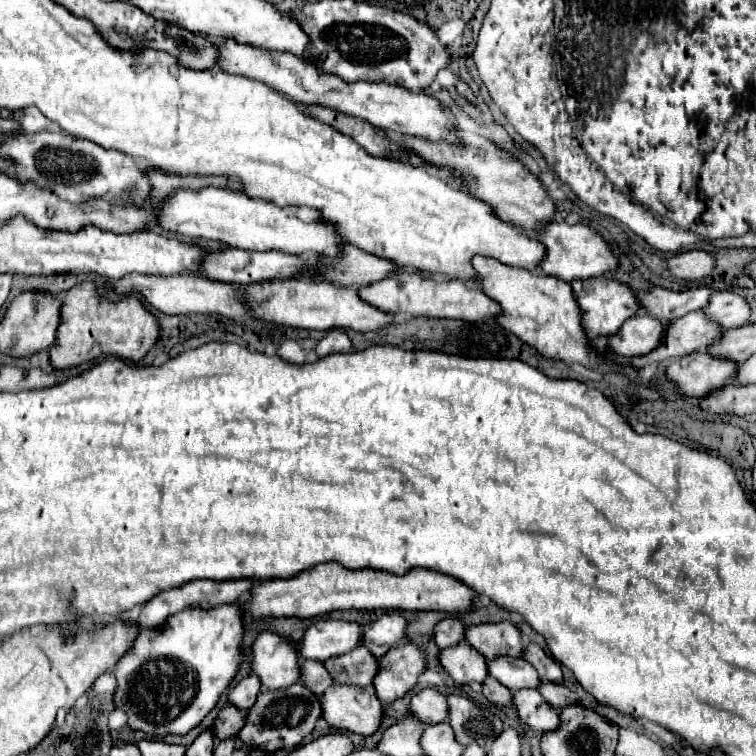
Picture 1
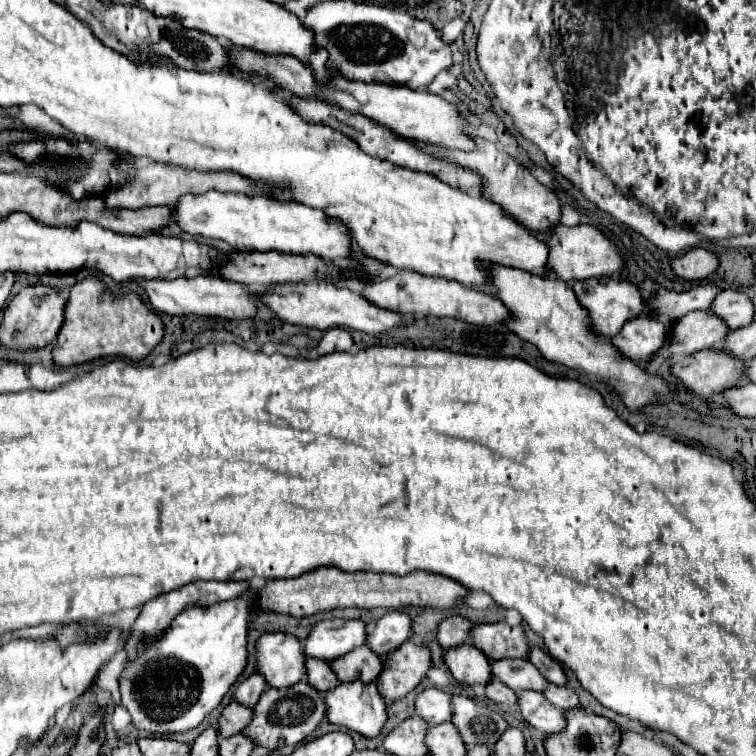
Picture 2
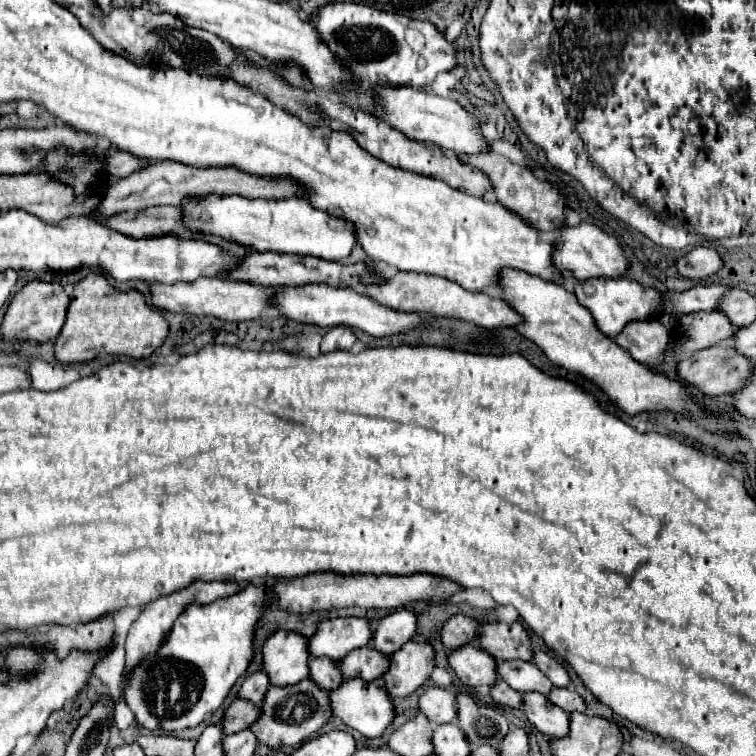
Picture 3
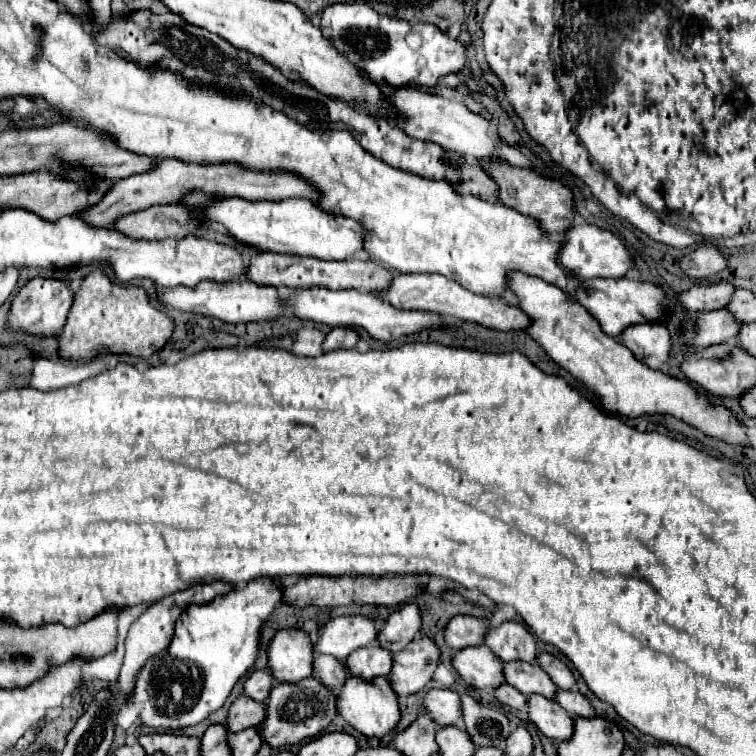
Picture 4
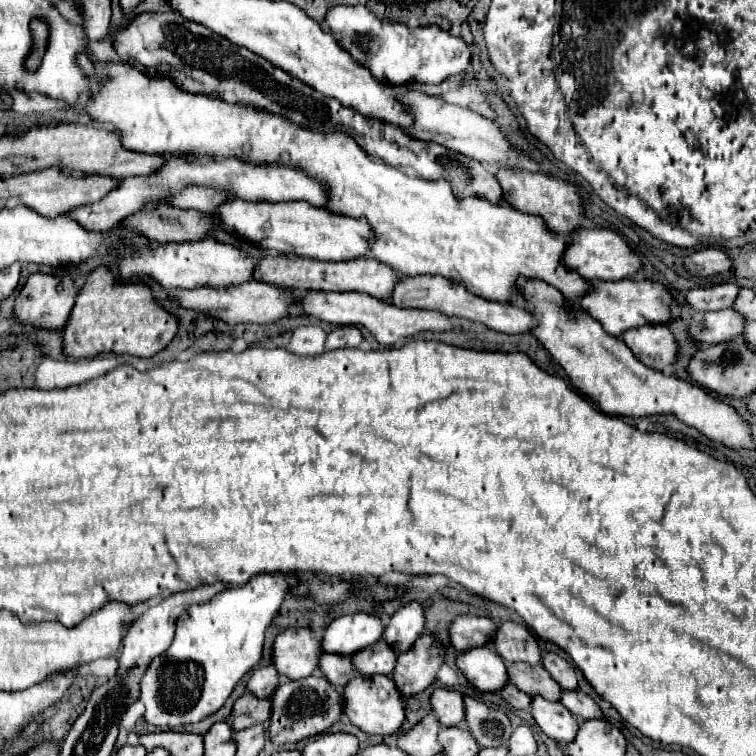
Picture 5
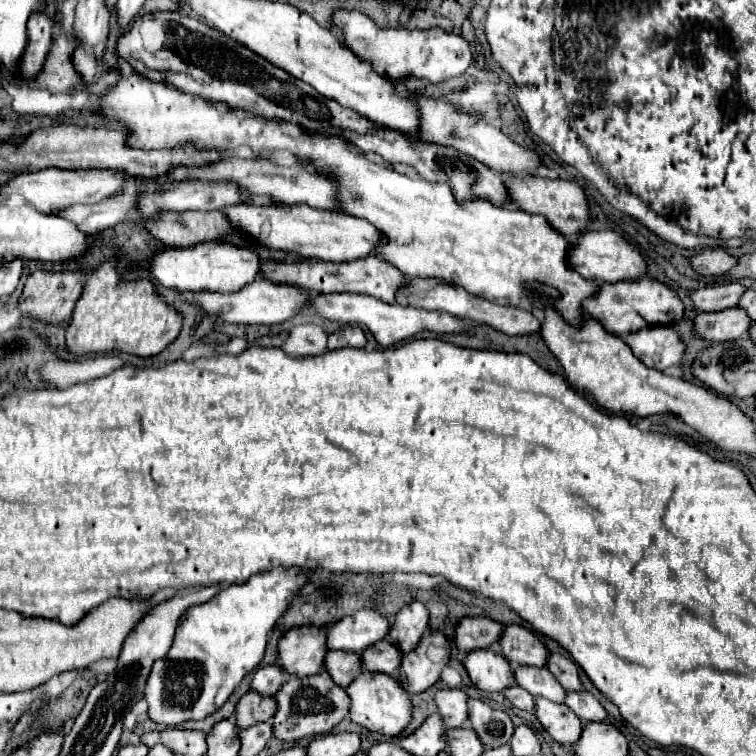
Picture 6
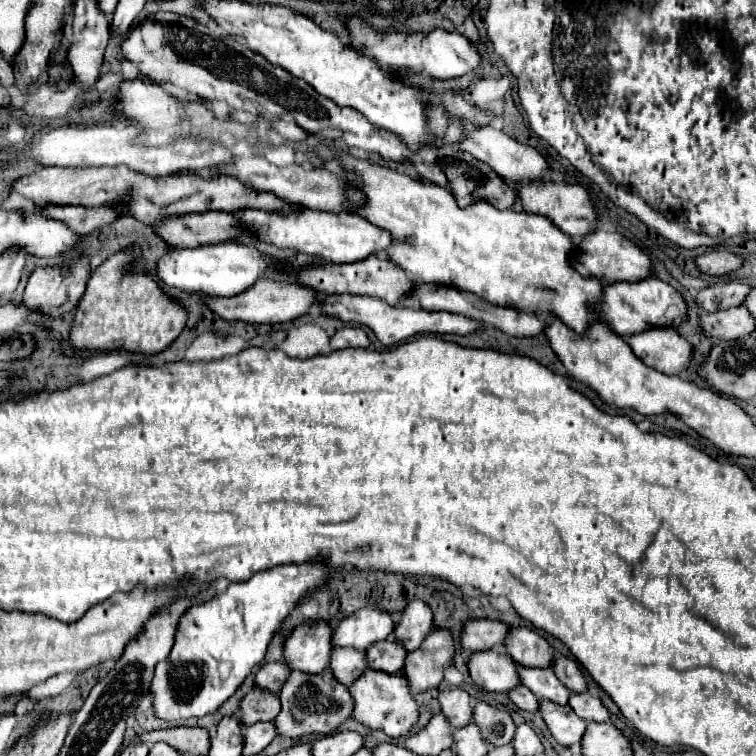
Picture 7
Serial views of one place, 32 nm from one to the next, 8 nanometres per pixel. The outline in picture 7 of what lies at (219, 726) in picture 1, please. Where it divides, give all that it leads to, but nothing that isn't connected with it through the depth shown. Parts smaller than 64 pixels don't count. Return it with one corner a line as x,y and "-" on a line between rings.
250,690
240,702
240,724
252,726
256,722
272,722
280,712
280,700
266,690

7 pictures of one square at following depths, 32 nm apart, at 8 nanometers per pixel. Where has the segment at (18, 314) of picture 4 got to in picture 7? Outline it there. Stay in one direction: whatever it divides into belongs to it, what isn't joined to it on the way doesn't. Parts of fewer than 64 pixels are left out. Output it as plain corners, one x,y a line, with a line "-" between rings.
80,256
80,260
66,268
36,268
32,272
32,276
28,278
24,296
22,296
22,304
32,310
38,312
42,316
52,316
52,318
62,318
64,314
72,312
78,304
78,300
82,298
84,290
86,290
86,280
90,276
90,262
86,256

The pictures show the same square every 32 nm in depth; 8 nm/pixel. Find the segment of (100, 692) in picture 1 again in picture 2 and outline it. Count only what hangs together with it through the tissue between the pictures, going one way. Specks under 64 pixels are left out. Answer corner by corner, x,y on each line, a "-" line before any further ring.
125,650
118,652
98,674
96,678
96,686
104,692
108,692
112,698
118,698
118,674
122,670
122,664
124,664
124,658
126,658

